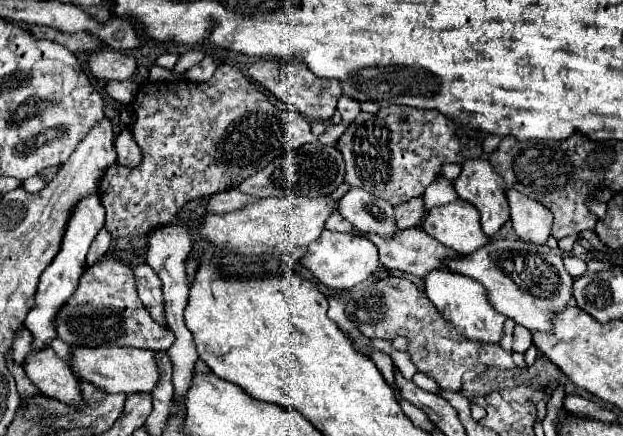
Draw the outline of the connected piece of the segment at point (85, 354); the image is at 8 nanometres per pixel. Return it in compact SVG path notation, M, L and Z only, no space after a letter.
M112 346L112 348L72 348L74 360L72 360L72 370L80 380L88 380L104 392L124 392L124 394L134 394L134 392L152 392L156 384L160 382L160 368L156 362L156 352L152 350L140 350L140 348L122 348L122 346Z

